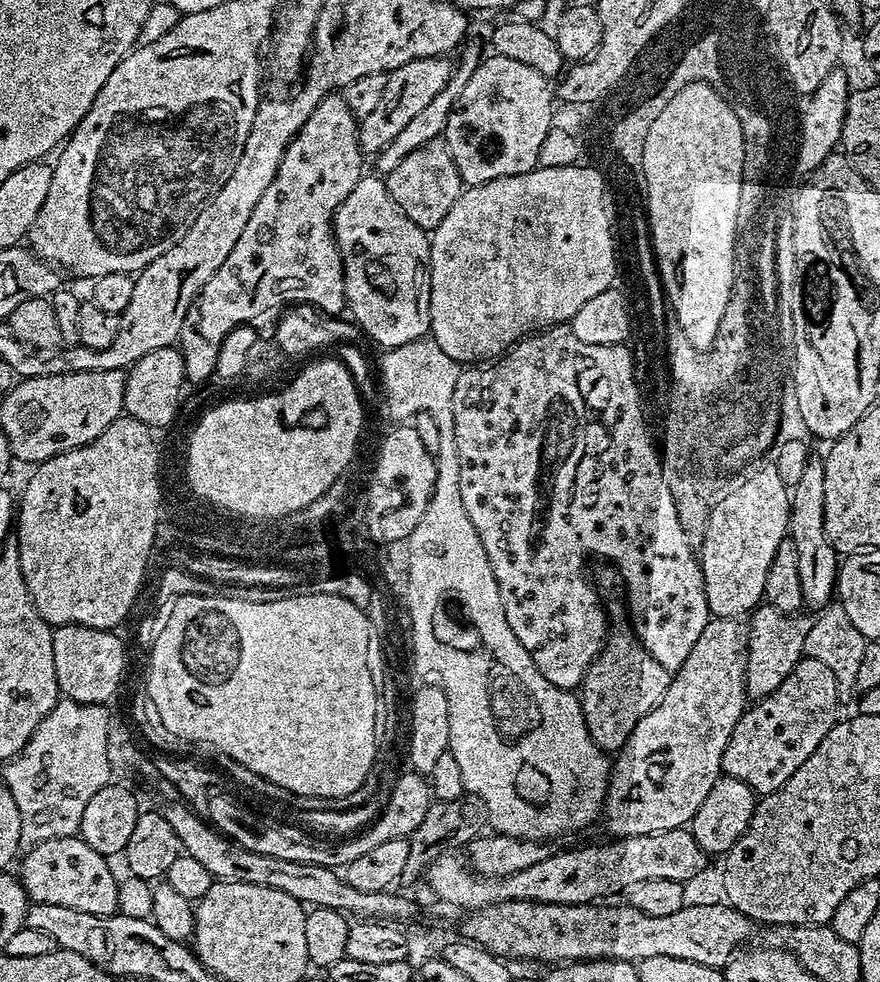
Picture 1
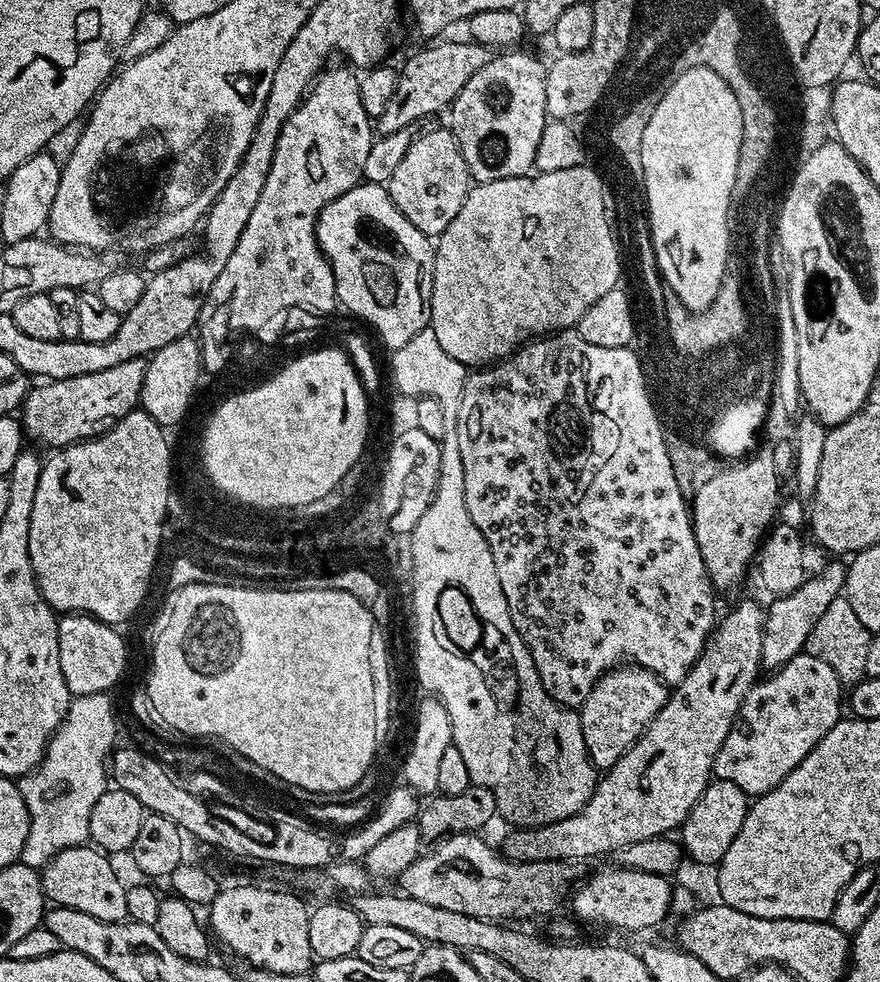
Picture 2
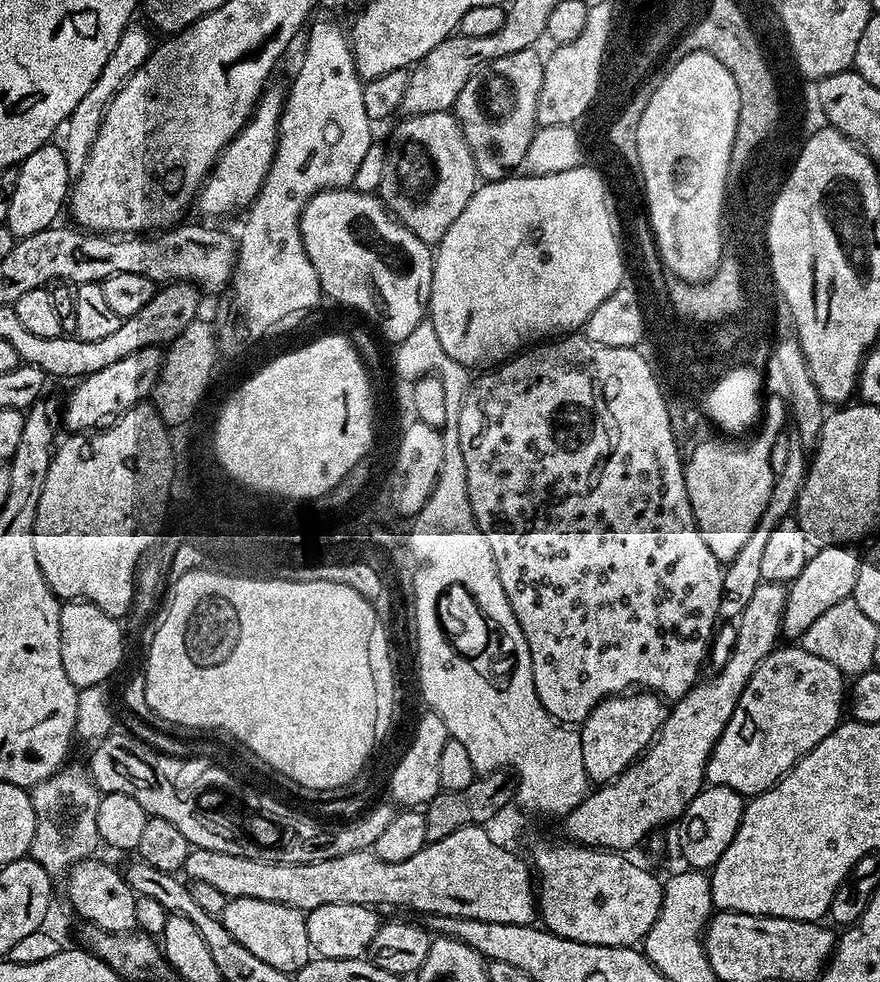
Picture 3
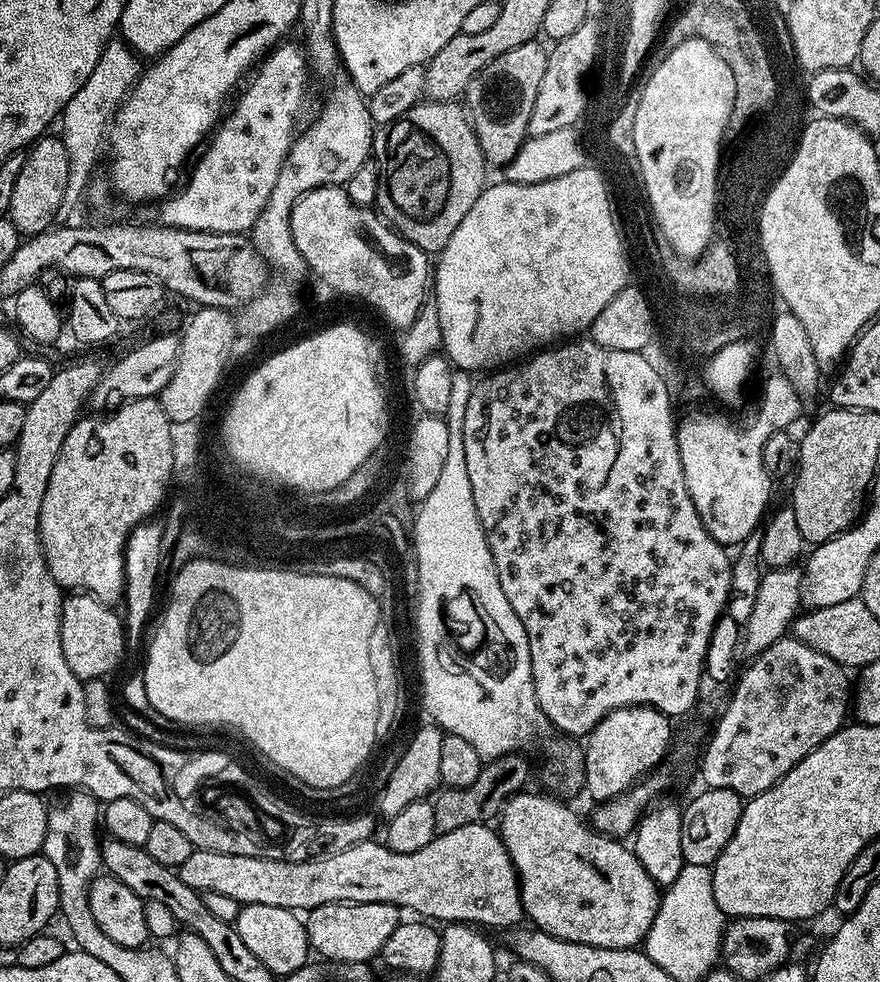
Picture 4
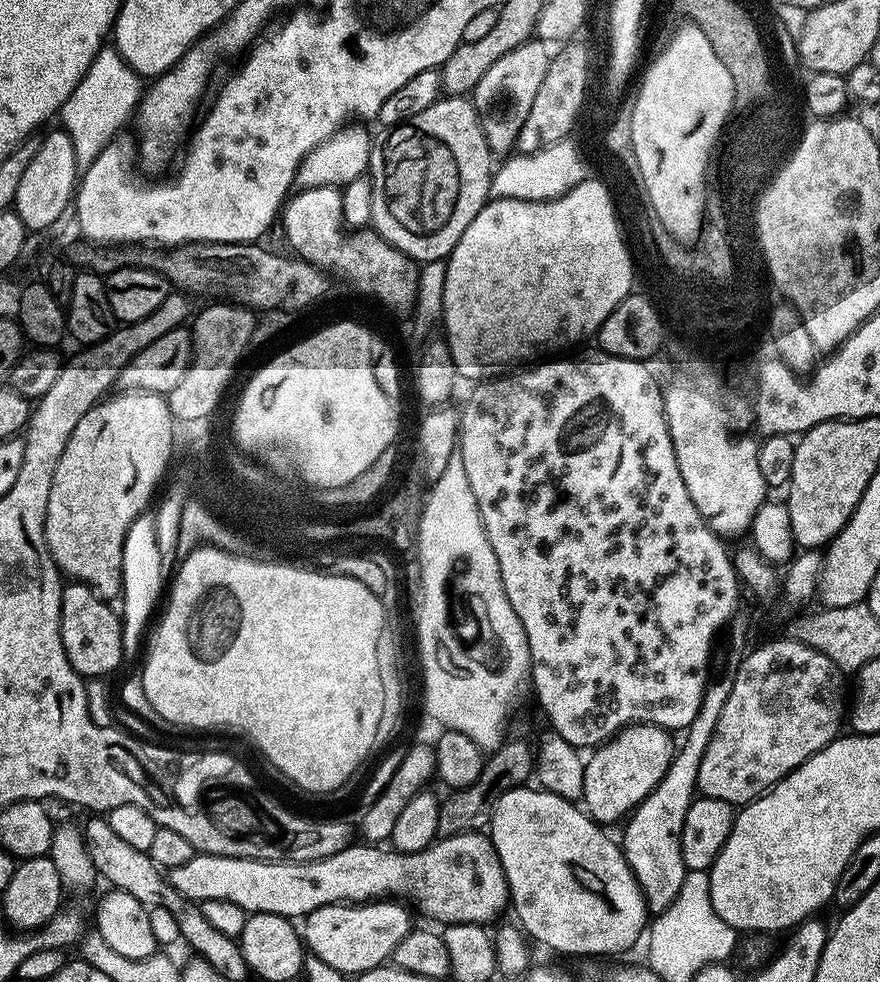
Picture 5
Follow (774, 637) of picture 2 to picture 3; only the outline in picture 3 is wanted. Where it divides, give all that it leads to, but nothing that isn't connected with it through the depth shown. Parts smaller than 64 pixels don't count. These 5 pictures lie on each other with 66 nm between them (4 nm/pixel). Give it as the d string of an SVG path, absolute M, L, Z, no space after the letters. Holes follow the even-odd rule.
M833 546L813 551L809 555L802 574L798 574L798 578L787 585L788 598L782 625L785 637L802 637L807 628L830 609L830 606L835 606L843 599L851 597L858 582L858 570L862 563L862 556L859 556L856 550L852 546Z

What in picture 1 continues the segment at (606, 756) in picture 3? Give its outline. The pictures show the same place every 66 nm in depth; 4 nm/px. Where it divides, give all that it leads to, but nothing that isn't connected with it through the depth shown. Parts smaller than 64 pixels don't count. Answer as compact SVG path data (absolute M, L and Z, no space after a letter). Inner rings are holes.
M631 631L616 632L613 636L611 633L605 639L600 655L586 670L583 685L578 692L578 699L584 710L584 720L588 724L588 733L592 741L605 753L619 753L630 738L634 726L638 726L638 722L642 722L642 718L646 718L646 714L650 714L650 710L654 710L654 706L662 702L662 694L666 694L669 679L668 671L658 662L654 662L652 655L640 645Z

